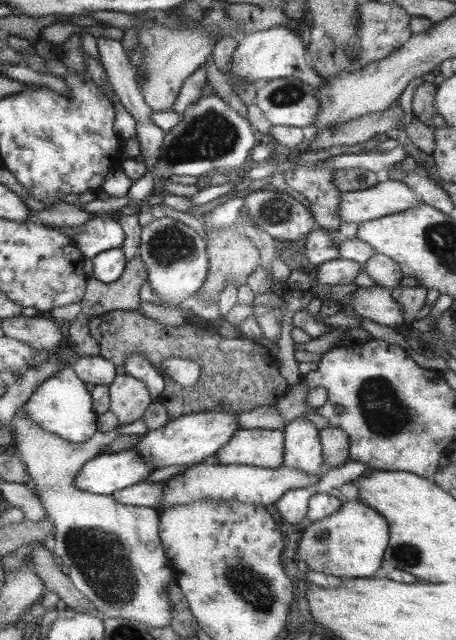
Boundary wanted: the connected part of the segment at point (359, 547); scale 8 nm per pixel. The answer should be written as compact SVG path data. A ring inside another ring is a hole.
M348 500L341 503L340 508L334 513L322 519L314 519L301 533L298 542L298 560L304 562L306 567L313 572L320 572L329 576L336 576L342 580L354 578L371 578L379 567L384 565L382 558L386 552L390 529L387 520L376 512L375 509L368 507L362 501Z

